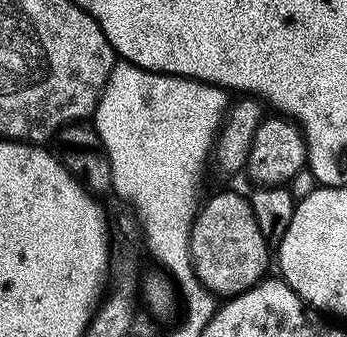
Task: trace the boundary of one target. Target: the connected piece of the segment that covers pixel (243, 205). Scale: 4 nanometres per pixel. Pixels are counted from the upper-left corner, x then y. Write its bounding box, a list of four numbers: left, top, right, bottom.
[191,193,269,299]

